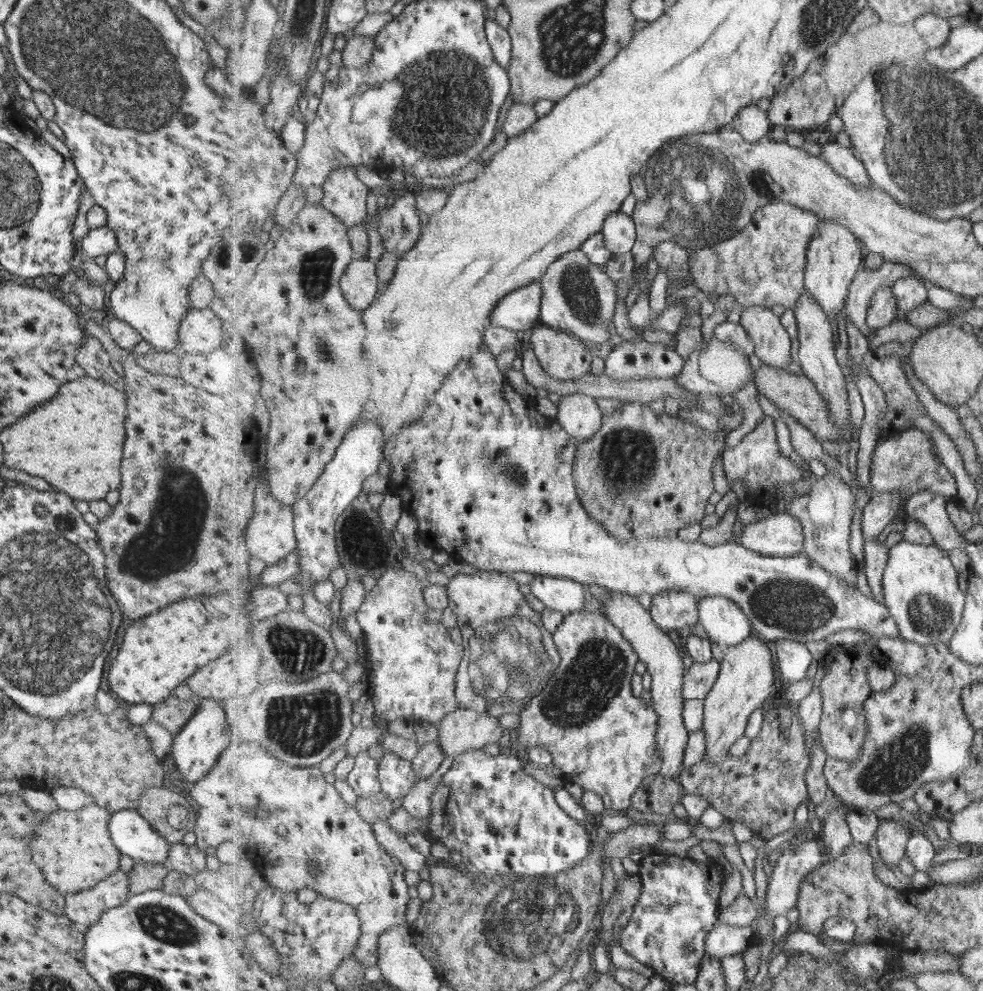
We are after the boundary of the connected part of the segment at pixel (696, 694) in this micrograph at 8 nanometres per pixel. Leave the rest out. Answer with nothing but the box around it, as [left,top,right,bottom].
[684,659,719,699]

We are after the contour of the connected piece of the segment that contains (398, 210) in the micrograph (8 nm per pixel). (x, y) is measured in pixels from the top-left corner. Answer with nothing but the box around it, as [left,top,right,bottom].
[374,191,425,256]

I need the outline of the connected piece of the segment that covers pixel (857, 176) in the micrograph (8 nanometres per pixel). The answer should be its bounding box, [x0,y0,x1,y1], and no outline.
[819,142,873,187]

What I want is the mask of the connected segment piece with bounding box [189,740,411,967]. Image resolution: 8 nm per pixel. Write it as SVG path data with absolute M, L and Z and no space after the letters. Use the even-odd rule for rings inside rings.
M246 740L241 743L235 741L228 744L217 757L213 766L208 770L205 776L195 781L193 787L189 790L189 799L193 803L194 813L197 815L194 821L194 829L192 832L196 836L196 846L209 852L215 856L220 856L223 864L234 877L245 878L268 884L287 892L297 892L300 889L312 889L318 894L328 896L339 902L349 904L356 908L362 923L362 938L359 939L359 947L354 952L353 958L365 967L378 964L379 960L379 939L393 927L401 927L407 923L405 920L404 910L409 906L409 886L405 882L406 867L399 862L399 858L393 855L379 842L376 832L373 832L373 825L365 822L357 813L355 805L351 806L351 802L347 802L347 798L343 798L343 794L339 794L339 786L333 786L333 783L327 782L325 773L319 770L317 765L296 767L287 763L283 759L277 758L271 751L267 751L260 743ZM313 866L319 867L317 872L311 872Z

